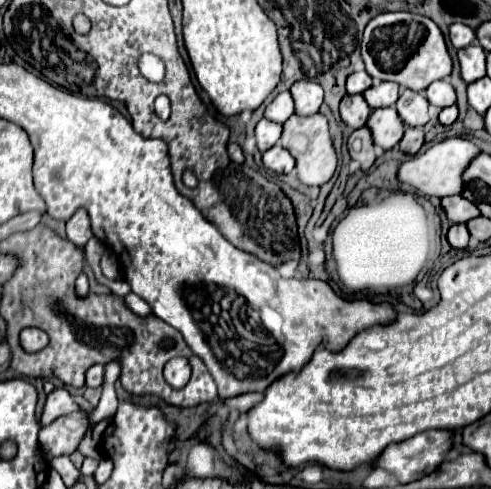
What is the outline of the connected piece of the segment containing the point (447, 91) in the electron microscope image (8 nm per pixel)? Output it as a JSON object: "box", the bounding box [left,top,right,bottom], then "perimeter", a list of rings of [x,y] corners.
{"box":[425,79,455,109],"perimeter":[[[441,79],[441,81],[431,83],[431,85],[425,89],[425,97],[427,97],[427,101],[429,101],[431,105],[443,109],[443,107],[455,103],[455,89],[451,87],[449,81]]]}

